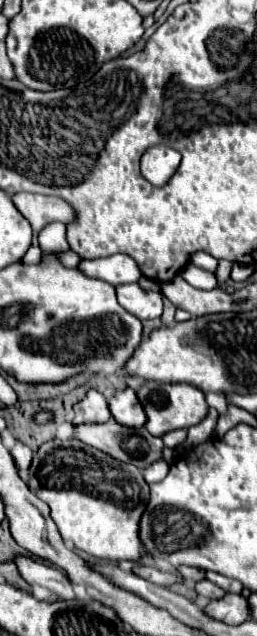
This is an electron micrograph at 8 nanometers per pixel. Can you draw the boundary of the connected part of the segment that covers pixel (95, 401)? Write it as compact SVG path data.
M89 391L85 399L81 399L75 407L75 417L73 417L73 425L87 425L87 423L105 423L109 421L111 413L107 407L107 401L101 393L97 391Z

